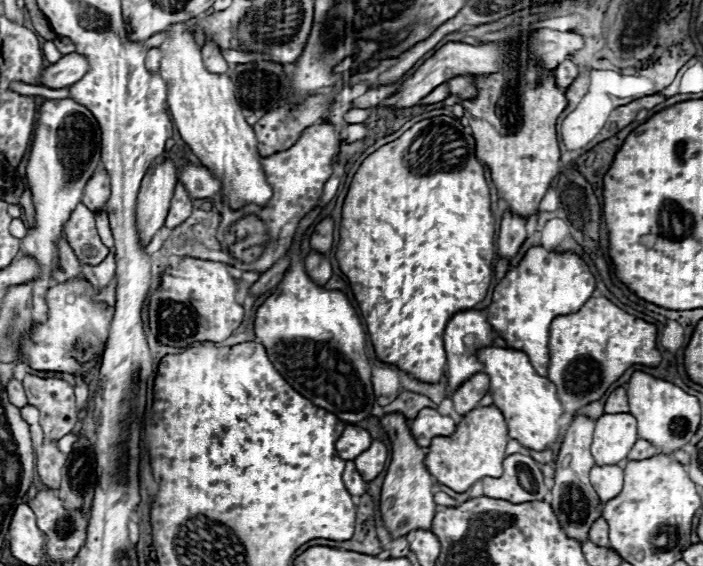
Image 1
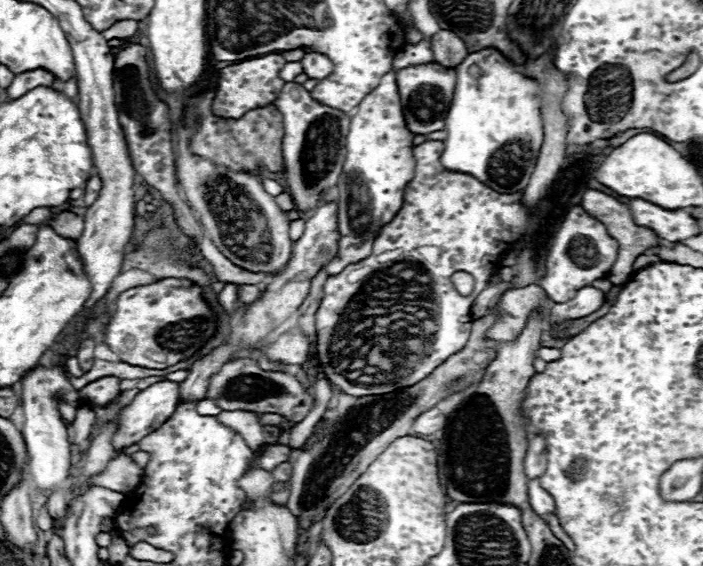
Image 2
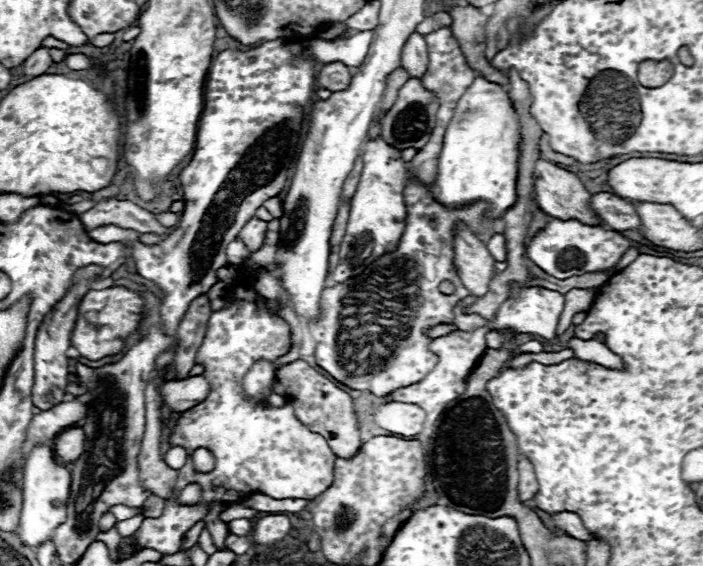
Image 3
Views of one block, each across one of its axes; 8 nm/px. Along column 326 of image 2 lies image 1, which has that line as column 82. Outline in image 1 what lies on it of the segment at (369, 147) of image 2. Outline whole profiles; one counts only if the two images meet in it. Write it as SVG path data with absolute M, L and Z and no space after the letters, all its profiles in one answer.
M111 252L98 266L82 264L82 274L84 274L92 284L96 284L98 290L102 290L102 288L112 280L114 272L116 272L115 256Z

